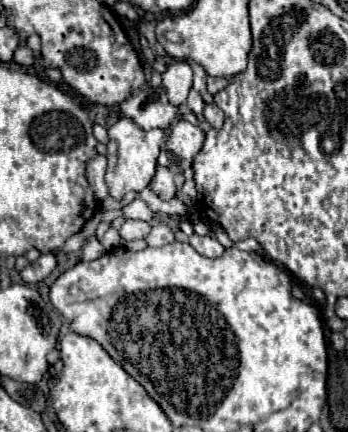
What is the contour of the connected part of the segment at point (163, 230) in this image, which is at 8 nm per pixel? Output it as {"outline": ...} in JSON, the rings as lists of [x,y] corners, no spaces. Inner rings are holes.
{"outline":[[[166,224],[152,226],[150,234],[146,236],[148,246],[164,246],[164,244],[170,244],[170,242],[174,242],[174,234]]]}

